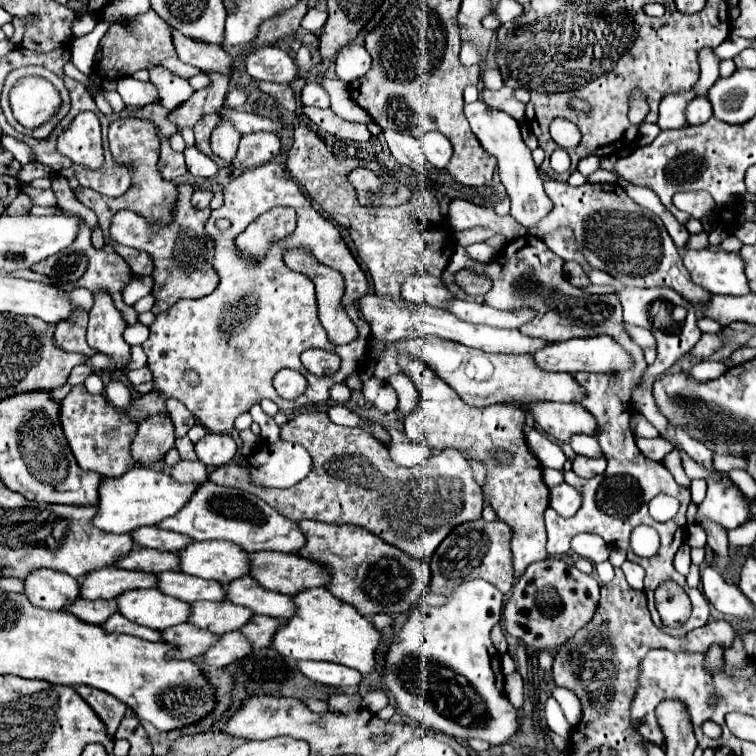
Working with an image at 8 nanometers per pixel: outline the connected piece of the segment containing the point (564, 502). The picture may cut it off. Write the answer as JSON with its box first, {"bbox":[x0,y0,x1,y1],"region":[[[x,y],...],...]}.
{"bbox":[549,482,581,518],"region":[[[565,482],[551,488],[549,496],[551,496],[549,506],[563,518],[575,516],[575,512],[581,508],[581,494],[573,486],[569,486]]]}

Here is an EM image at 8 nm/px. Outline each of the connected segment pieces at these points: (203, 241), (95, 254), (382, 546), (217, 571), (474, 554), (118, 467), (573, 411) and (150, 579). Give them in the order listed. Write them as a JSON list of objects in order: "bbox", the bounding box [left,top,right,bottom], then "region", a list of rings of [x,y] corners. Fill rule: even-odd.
[{"bbox":[111,182,219,314],"region":[[[189,182],[177,184],[173,222],[169,222],[165,226],[151,224],[145,220],[145,216],[139,216],[137,212],[131,212],[131,210],[117,212],[113,222],[111,222],[111,236],[119,244],[143,250],[153,258],[153,274],[151,274],[155,280],[153,292],[151,292],[155,296],[155,306],[151,308],[153,314],[165,312],[169,306],[173,306],[181,298],[203,298],[203,296],[211,294],[219,282],[219,276],[217,276],[215,268],[211,266],[215,242],[205,232],[205,222],[209,220],[211,210],[209,208],[203,208],[203,210],[195,208],[191,204],[191,194],[193,194],[193,186]],[[177,252],[197,252],[199,260],[189,262],[189,264],[181,264],[177,260]]]},{"bbox":[35,222,137,324],"region":[[[81,222],[81,232],[79,232],[77,240],[69,248],[65,248],[63,252],[59,252],[59,254],[35,264],[35,272],[49,276],[53,286],[59,286],[65,292],[75,290],[75,288],[87,288],[93,294],[99,292],[99,290],[101,292],[109,292],[113,302],[115,302],[115,308],[119,308],[123,318],[127,318],[127,324],[137,324],[137,312],[131,306],[127,306],[123,302],[123,298],[121,298],[123,284],[127,284],[133,278],[131,268],[115,252],[109,254],[109,252],[103,252],[103,250],[95,250],[93,244],[91,244],[91,230],[85,226],[85,222]]]},{"bbox":[299,520,431,616],"region":[[[301,520],[299,526],[307,536],[307,544],[299,554],[317,560],[331,570],[331,582],[327,588],[343,602],[353,604],[363,616],[405,614],[425,596],[431,582],[427,560],[405,556],[405,552],[399,552],[399,548],[383,542],[361,526],[325,524],[317,520]]]},{"bbox":[179,540,251,582],"region":[[[227,540],[193,542],[187,548],[183,548],[179,556],[181,570],[191,576],[233,582],[237,578],[249,576],[251,572],[249,552],[237,548],[237,544]]]},{"bbox":[431,518,515,594],"region":[[[483,518],[475,522],[463,522],[447,534],[443,544],[435,550],[435,556],[431,558],[433,568],[433,592],[435,594],[447,594],[451,588],[471,580],[471,578],[485,578],[487,582],[495,584],[501,592],[509,592],[515,578],[511,572],[511,532],[507,524],[501,520],[485,522]]]},{"bbox":[59,384,137,476],"region":[[[83,384],[73,386],[71,392],[61,400],[59,420],[69,448],[83,470],[93,470],[103,476],[121,476],[133,468],[129,446],[137,432],[137,424],[121,416],[101,394],[87,392]]]},{"bbox":[529,402,595,442],"region":[[[535,402],[529,408],[535,422],[559,442],[569,442],[575,434],[595,436],[595,418],[581,404]]]},{"bbox":[81,566,157,600],"region":[[[117,566],[101,568],[91,574],[87,574],[81,580],[81,598],[87,600],[99,600],[99,598],[113,598],[127,590],[139,590],[139,588],[155,588],[157,576],[149,572],[129,572]]]}]

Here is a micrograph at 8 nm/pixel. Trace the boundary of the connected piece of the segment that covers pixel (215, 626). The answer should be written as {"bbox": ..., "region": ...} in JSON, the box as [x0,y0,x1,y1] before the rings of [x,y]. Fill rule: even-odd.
{"bbox":[191,602,253,634],"region":[[[199,602],[191,608],[191,624],[217,634],[243,628],[251,616],[253,612],[249,608],[237,606],[233,602]]]}

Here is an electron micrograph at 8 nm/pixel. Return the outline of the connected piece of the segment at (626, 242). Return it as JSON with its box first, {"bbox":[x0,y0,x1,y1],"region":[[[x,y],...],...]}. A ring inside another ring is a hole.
{"bbox":[539,182,711,304],"region":[[[563,182],[561,190],[545,190],[553,200],[555,208],[539,224],[539,236],[555,232],[555,228],[567,226],[573,230],[577,250],[597,270],[621,280],[625,286],[653,288],[669,286],[687,298],[691,304],[707,300],[711,296],[705,288],[691,284],[687,268],[683,268],[681,252],[675,248],[671,236],[663,228],[663,222],[653,212],[639,208],[619,184],[589,184],[569,186]]]}

